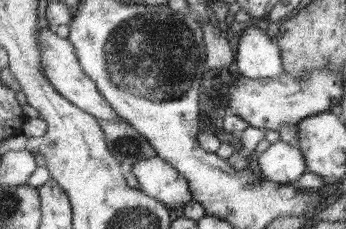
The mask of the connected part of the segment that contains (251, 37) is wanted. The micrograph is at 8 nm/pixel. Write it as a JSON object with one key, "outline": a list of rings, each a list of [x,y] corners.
{"outline":[[[256,25],[242,30],[235,52],[233,72],[252,79],[272,79],[284,74],[283,54],[263,29]]]}

